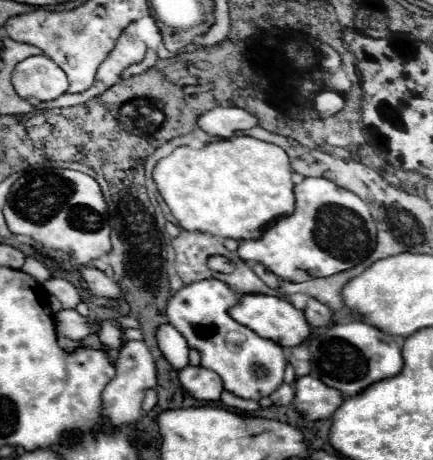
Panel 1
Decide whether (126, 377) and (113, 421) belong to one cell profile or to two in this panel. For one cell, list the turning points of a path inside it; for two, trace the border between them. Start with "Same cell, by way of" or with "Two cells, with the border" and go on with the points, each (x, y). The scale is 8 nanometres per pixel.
Same cell, by way of (130, 386)

